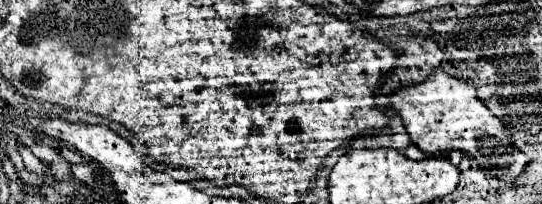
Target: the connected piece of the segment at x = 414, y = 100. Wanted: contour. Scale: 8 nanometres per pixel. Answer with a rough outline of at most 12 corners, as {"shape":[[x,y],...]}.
{"shape":[[433,68],[387,98],[425,154],[519,166],[509,130],[471,82]]}

